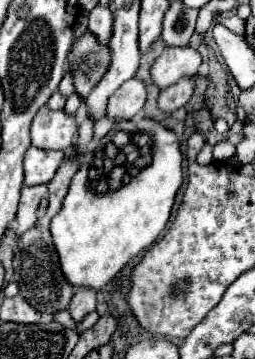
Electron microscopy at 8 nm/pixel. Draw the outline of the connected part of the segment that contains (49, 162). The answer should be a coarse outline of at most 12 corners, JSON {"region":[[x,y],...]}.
{"region":[[31,146],[23,158],[25,186],[47,184],[55,176],[61,150]]}

